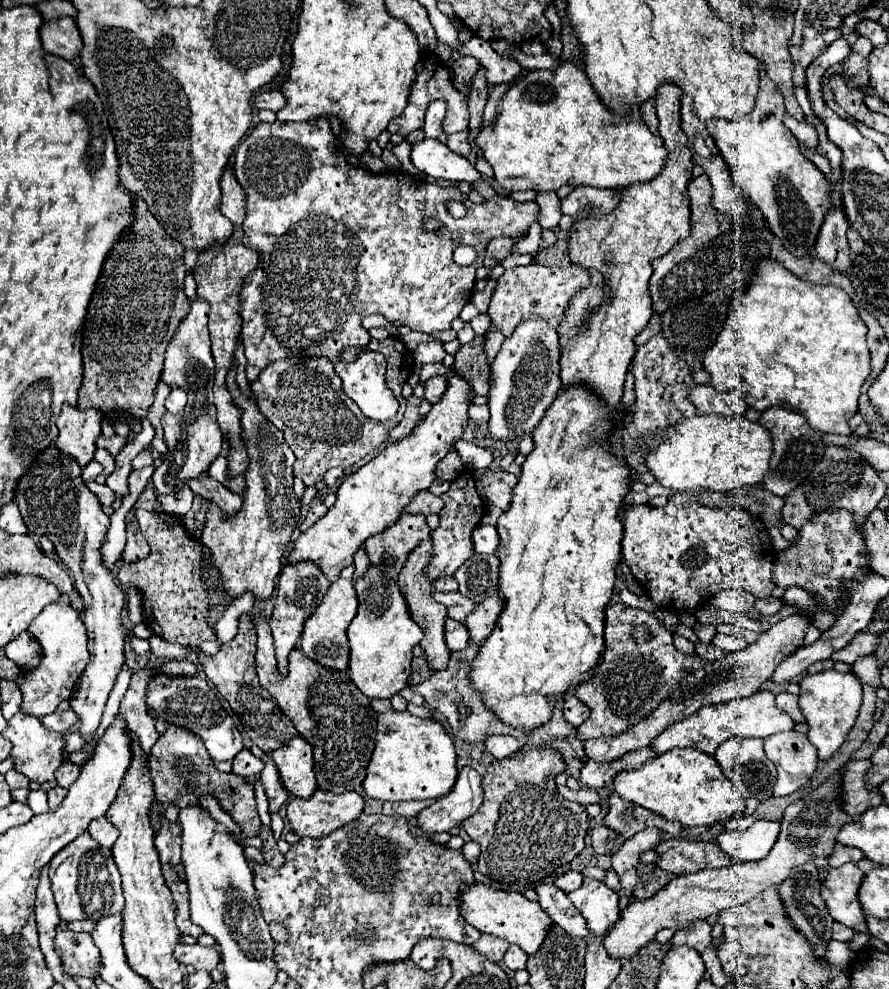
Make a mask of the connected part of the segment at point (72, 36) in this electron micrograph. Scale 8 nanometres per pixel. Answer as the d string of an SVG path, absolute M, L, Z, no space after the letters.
M61 17L55 21L47 21L41 27L41 41L47 53L65 57L67 61L77 61L79 51L83 47L81 33L73 17Z

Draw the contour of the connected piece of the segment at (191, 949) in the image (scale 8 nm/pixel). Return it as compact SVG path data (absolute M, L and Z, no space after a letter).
M179 943L175 947L175 959L181 965L193 965L195 969L203 971L213 971L219 965L219 953L215 947L201 947L199 943L195 945L183 945Z

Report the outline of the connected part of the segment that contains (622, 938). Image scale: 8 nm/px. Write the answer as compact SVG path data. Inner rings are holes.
M841 771L833 773L817 789L793 801L785 809L777 845L769 851L765 859L753 863L733 863L723 869L703 869L693 875L681 875L671 879L651 899L645 901L633 899L631 905L621 909L619 921L603 937L603 947L609 953L609 957L631 959L633 955L639 953L641 947L645 947L649 941L655 939L657 931L661 929L687 931L693 921L707 921L709 917L717 917L721 911L747 903L749 899L757 897L757 893L761 893L769 885L783 883L793 867L821 855L831 855L839 829L853 821L851 815L843 811L841 779L843 779Z

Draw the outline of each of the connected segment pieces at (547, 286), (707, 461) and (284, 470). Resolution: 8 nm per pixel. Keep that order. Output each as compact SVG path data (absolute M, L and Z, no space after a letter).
M531 263L525 267L507 269L499 279L495 293L489 303L489 317L491 329L509 337L515 327L527 319L545 319L551 329L559 329L565 319L565 311L571 299L587 287L601 287L605 289L605 277L601 277L595 269L583 269L581 265L569 267L543 267L539 263Z
M695 415L675 425L669 437L645 459L645 465L661 485L677 491L731 491L743 485L761 485L769 473L771 455L769 429L761 423L749 421L745 415Z
M233 359L233 367L227 373L227 389L231 393L233 405L241 411L241 427L243 427L243 441L249 453L249 467L245 475L245 493L243 493L243 507L235 515L221 513L215 501L209 501L207 521L201 535L201 543L211 551L213 563L221 569L223 589L225 593L235 599L245 591L251 591L255 597L267 599L273 593L275 577L281 571L281 555L291 541L293 529L301 521L299 501L293 493L293 463L295 455L289 449L283 433L267 421L259 407L253 393L243 393L235 381L237 373L237 359Z

